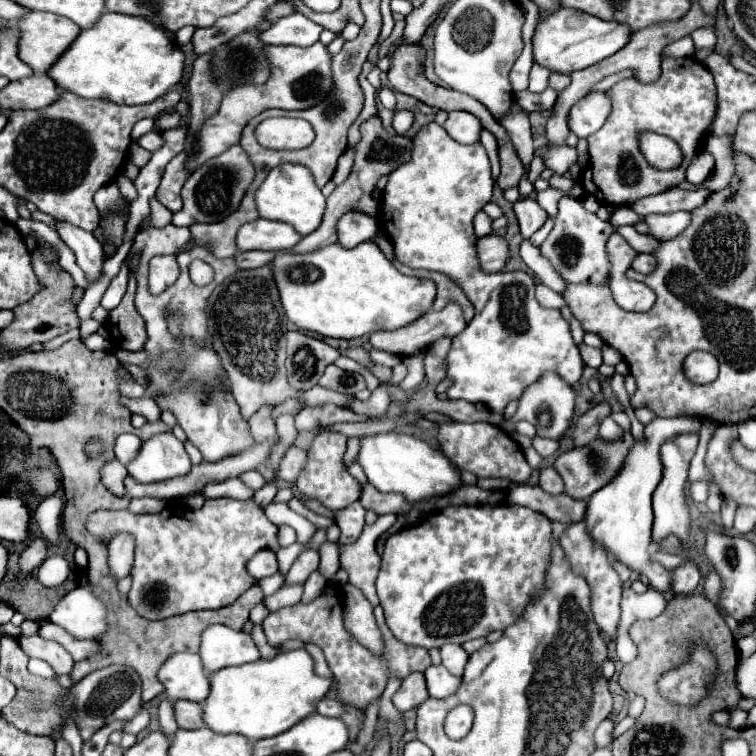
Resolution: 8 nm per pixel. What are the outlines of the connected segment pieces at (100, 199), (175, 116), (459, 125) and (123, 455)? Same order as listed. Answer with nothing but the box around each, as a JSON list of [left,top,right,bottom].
[[94,182,122,214],[154,110,180,132],[444,110,482,144],[114,434,142,466]]

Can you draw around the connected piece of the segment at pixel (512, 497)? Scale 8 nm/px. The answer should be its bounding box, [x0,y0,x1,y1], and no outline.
[506,484,586,524]

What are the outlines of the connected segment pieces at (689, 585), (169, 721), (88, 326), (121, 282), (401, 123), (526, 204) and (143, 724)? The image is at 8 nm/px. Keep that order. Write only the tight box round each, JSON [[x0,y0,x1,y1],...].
[[672,564,700,594],[160,700,178,736],[79,319,101,342],[100,262,130,310],[394,110,414,134],[514,198,548,238],[122,707,150,735]]

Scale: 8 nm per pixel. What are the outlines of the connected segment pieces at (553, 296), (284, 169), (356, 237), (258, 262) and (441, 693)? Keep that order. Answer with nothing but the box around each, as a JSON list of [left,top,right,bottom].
[[536,284,566,308],[256,164,326,236],[338,212,378,248],[238,250,276,268],[426,666,462,698]]

